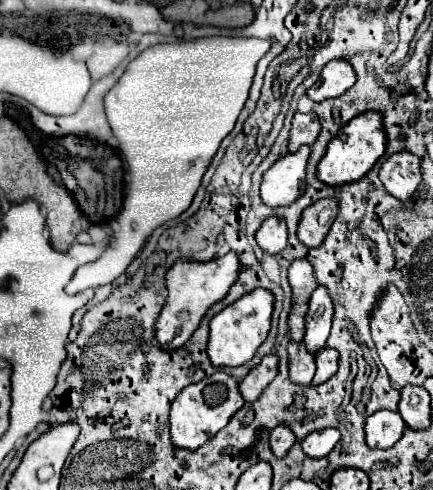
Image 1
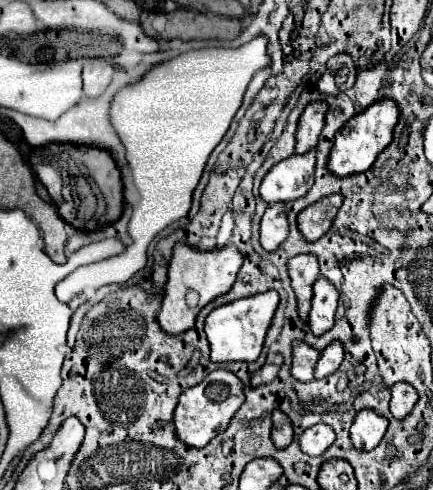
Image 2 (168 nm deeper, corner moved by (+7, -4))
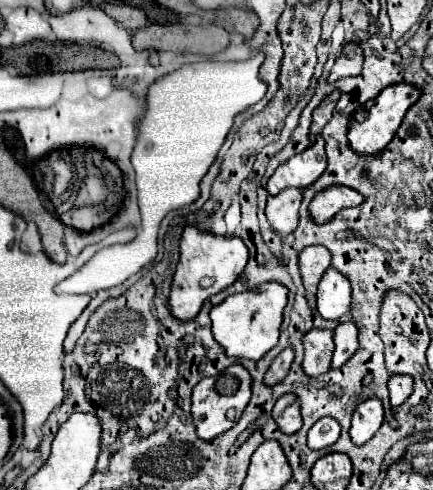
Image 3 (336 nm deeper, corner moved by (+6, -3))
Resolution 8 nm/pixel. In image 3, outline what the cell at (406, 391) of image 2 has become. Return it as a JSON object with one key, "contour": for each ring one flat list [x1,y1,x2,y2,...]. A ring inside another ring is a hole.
{"contour":[[397,374,389,378,389,398,393,406,403,404,413,392,413,378,407,374]]}

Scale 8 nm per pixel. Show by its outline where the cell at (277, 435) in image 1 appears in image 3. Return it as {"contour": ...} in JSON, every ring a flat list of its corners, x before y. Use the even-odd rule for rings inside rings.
{"contour":[[283,394,273,406,273,418,285,434,295,434,303,426,297,394]]}

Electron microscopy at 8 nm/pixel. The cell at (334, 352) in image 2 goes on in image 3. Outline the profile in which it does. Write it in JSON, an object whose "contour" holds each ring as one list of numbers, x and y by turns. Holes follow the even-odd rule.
{"contour":[[343,320,335,328,335,352,333,352,333,368,343,366,359,348,357,326,353,320]]}

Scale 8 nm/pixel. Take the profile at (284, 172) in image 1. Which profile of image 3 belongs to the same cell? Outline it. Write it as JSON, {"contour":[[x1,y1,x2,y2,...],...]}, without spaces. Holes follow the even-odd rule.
{"contour":[[317,136,317,140,297,156,289,158,285,164,281,164,275,174,269,178,267,192,279,194,287,188,307,188,311,186,327,168,327,156,325,156,325,140]]}

